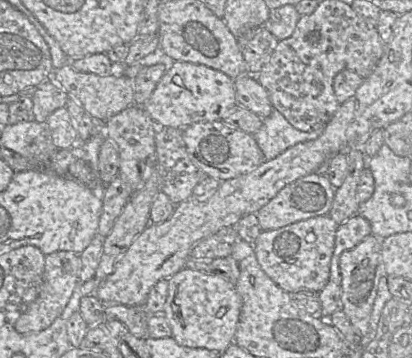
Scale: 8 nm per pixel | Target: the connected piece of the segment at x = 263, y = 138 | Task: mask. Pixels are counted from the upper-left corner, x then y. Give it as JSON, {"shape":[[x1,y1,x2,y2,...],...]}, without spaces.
{"shape":[[273,110,263,120,262,127,253,134,265,160,272,160,298,143,317,139,322,130,311,132,300,131,278,111]]}

